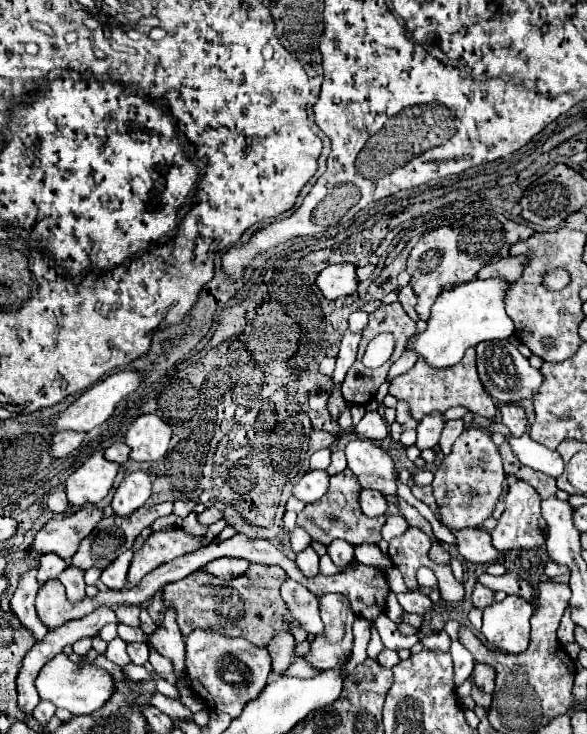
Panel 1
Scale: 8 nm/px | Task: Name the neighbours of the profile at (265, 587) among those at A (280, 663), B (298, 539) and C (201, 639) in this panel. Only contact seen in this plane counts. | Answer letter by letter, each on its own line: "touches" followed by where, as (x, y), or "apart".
A: touches (275, 635)
B: apart
C: touches (226, 636)

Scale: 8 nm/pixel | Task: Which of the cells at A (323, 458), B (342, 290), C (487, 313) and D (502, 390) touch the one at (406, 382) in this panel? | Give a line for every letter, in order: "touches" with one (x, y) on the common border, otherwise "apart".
A: apart
B: apart
C: touches (446, 367)
D: touches (481, 380)

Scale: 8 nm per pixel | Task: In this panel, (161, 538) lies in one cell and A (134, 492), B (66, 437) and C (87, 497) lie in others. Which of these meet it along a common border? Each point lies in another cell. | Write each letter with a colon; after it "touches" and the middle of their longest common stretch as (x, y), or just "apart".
A: apart
B: apart
C: apart

